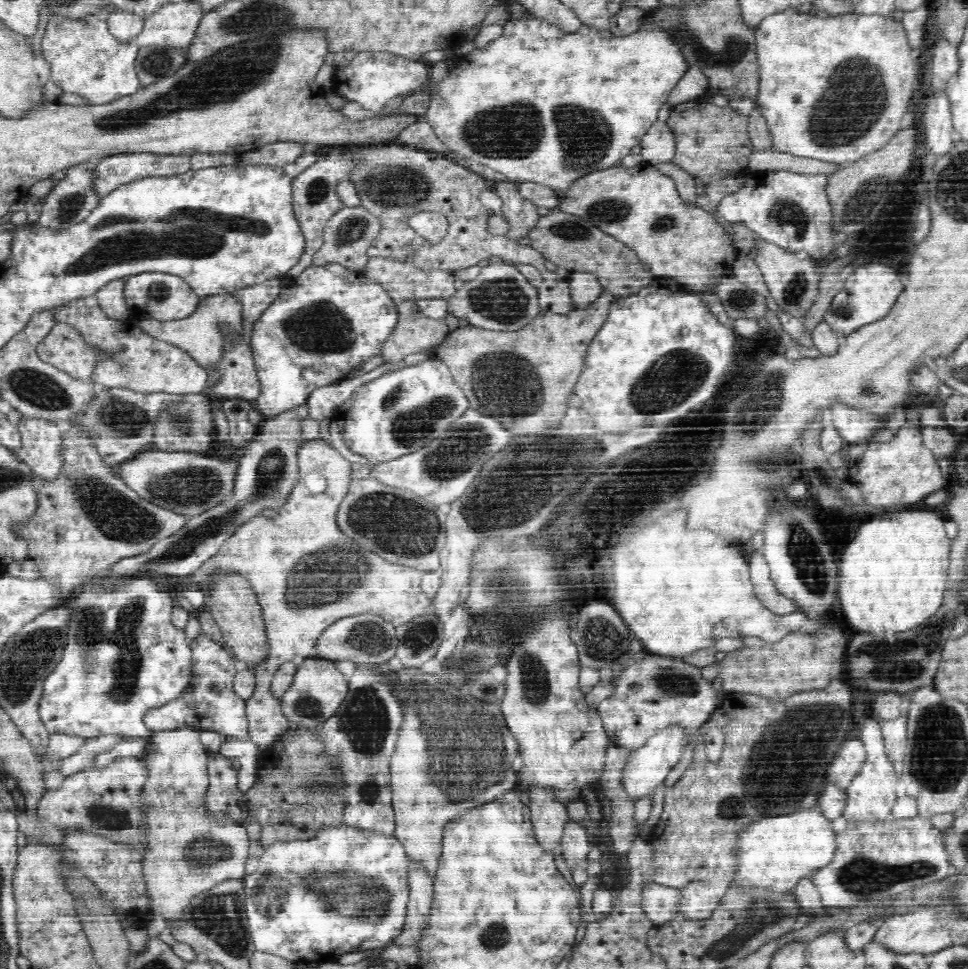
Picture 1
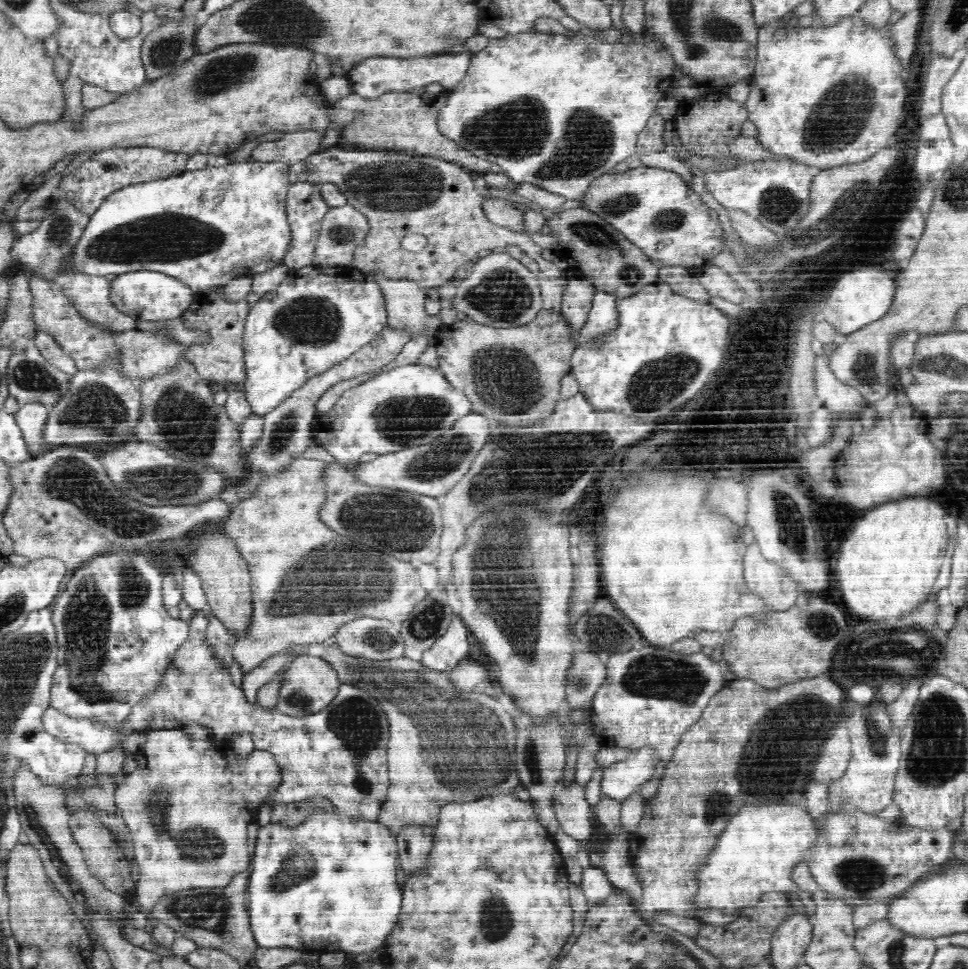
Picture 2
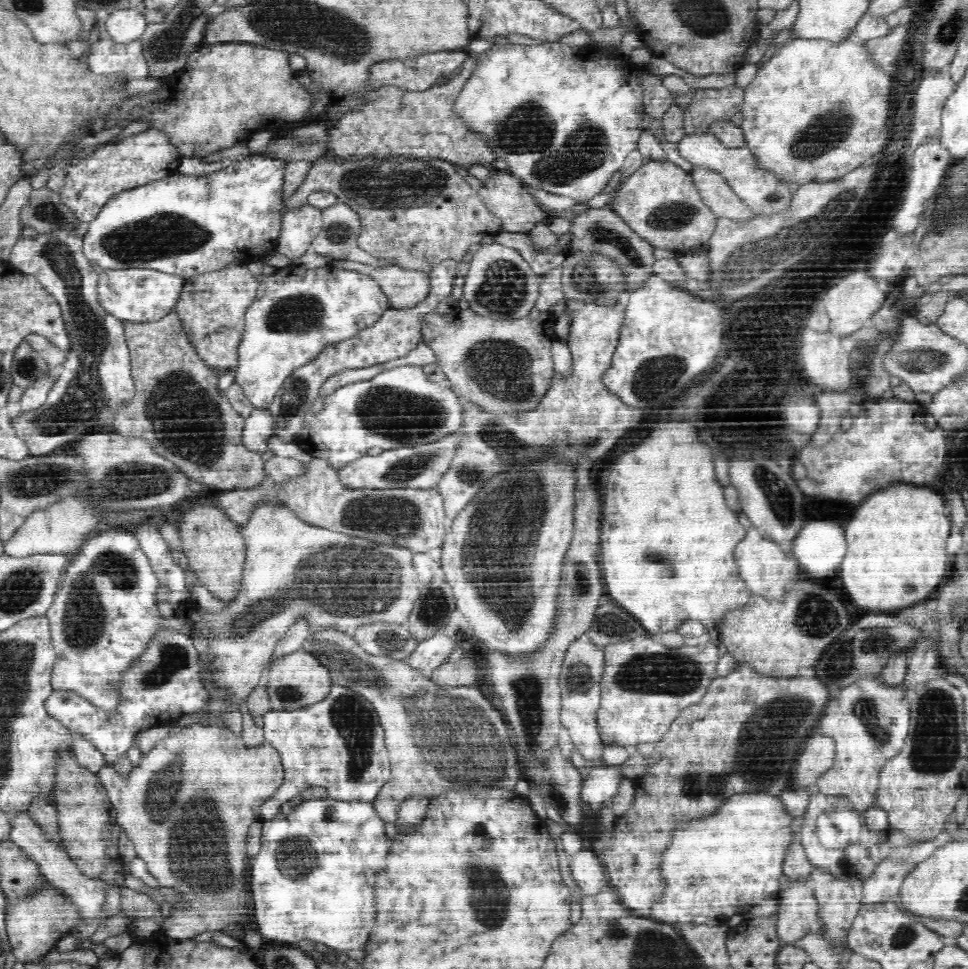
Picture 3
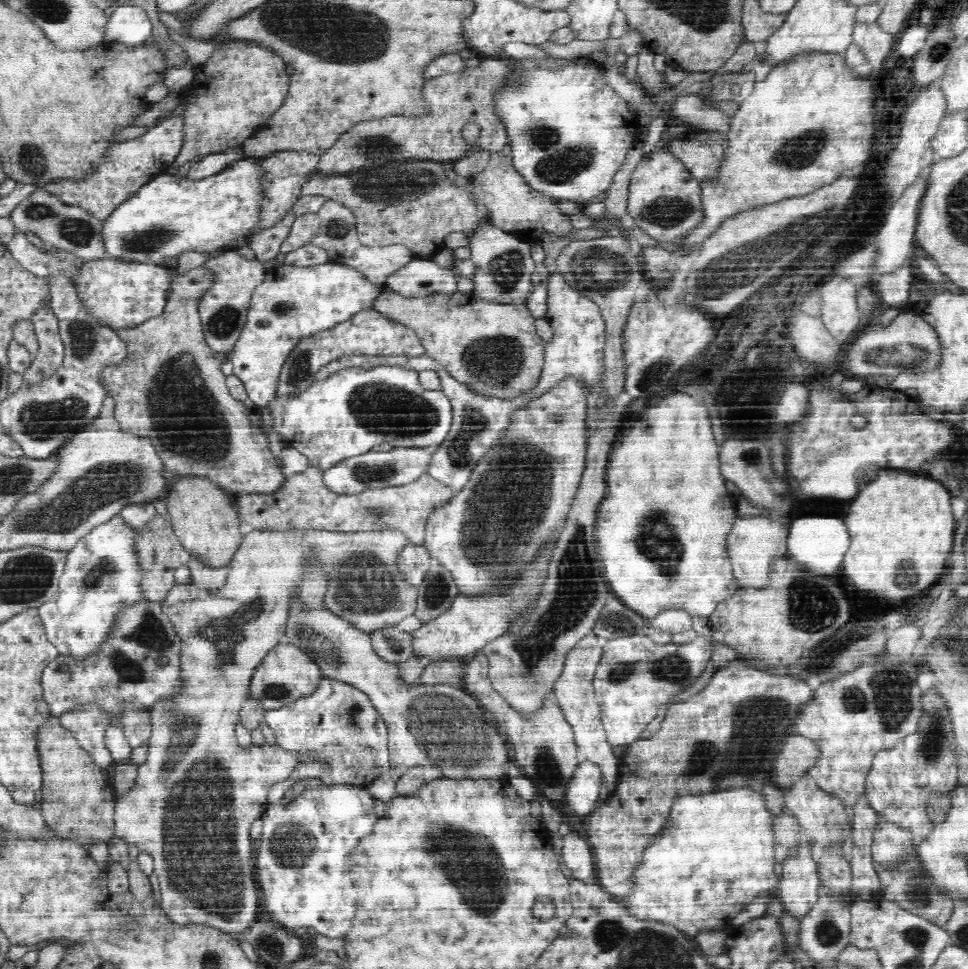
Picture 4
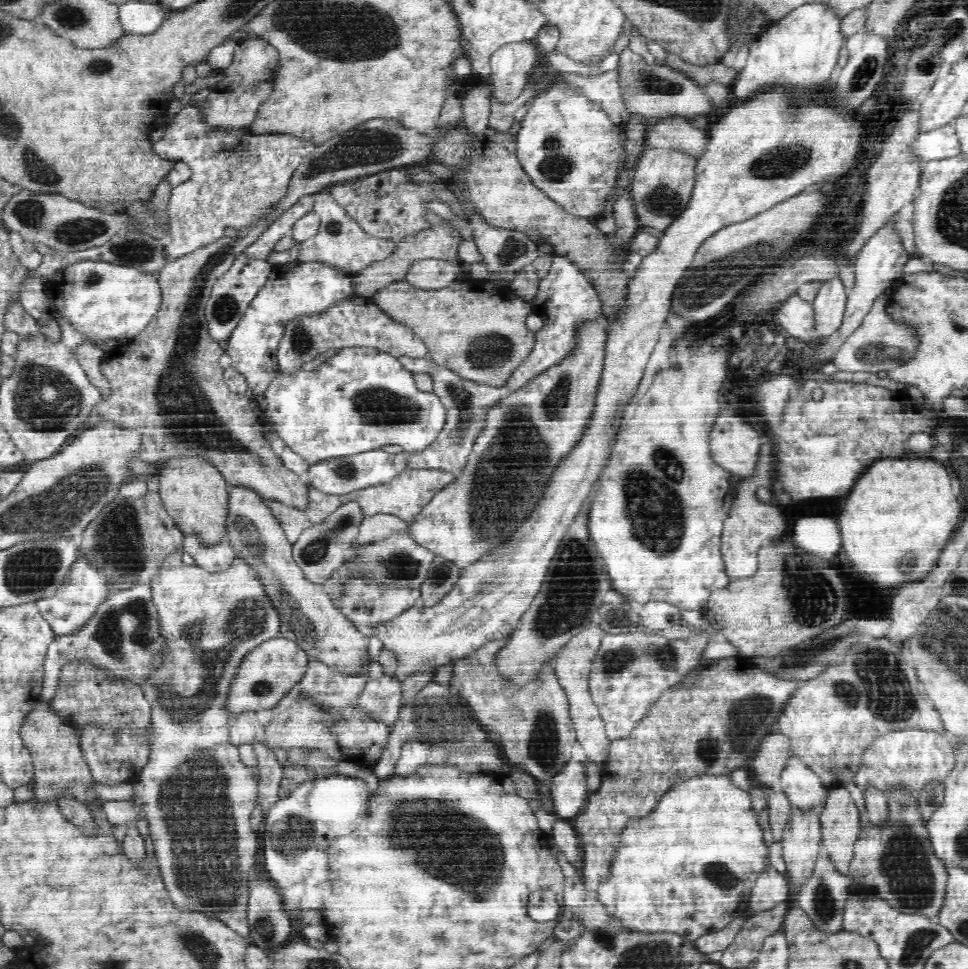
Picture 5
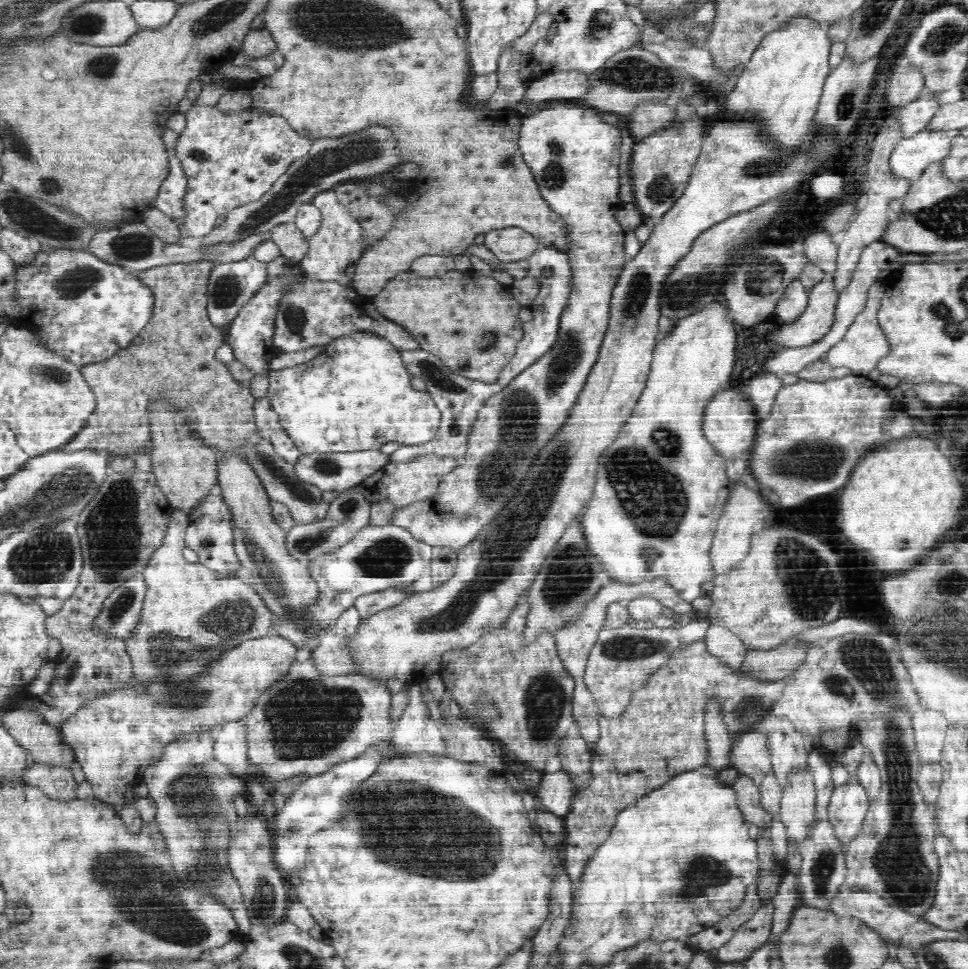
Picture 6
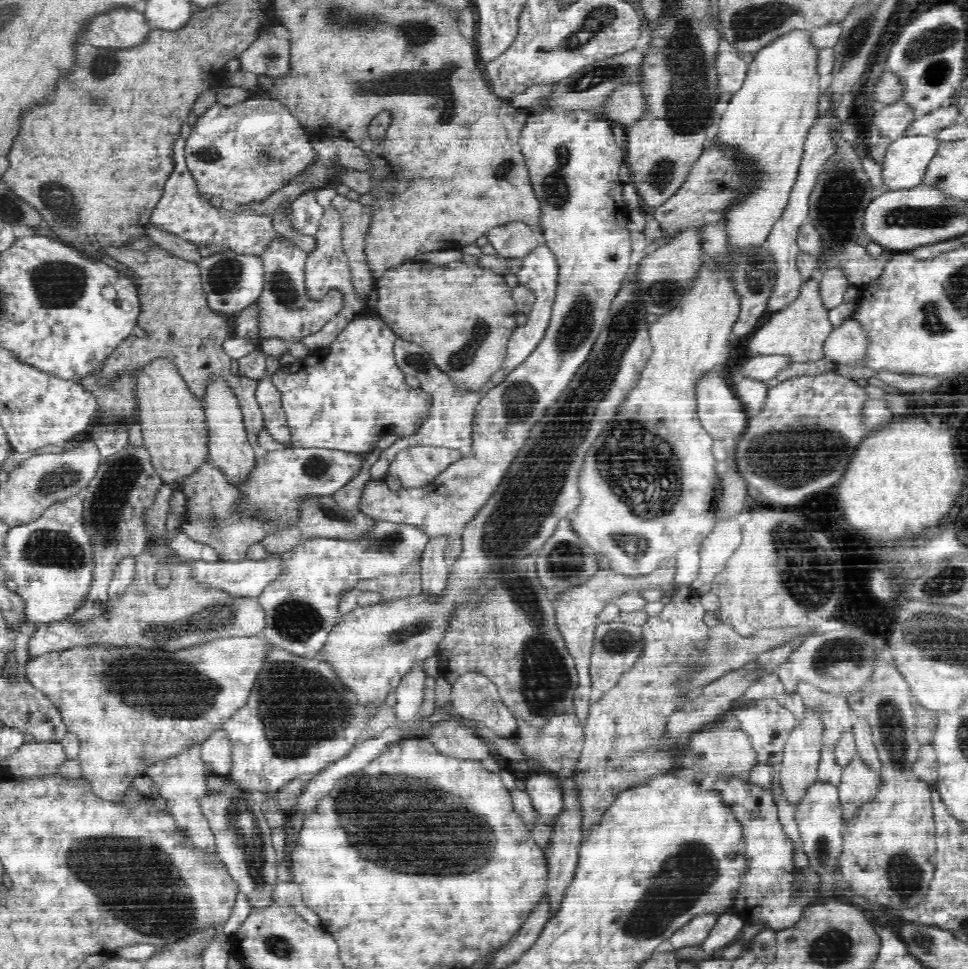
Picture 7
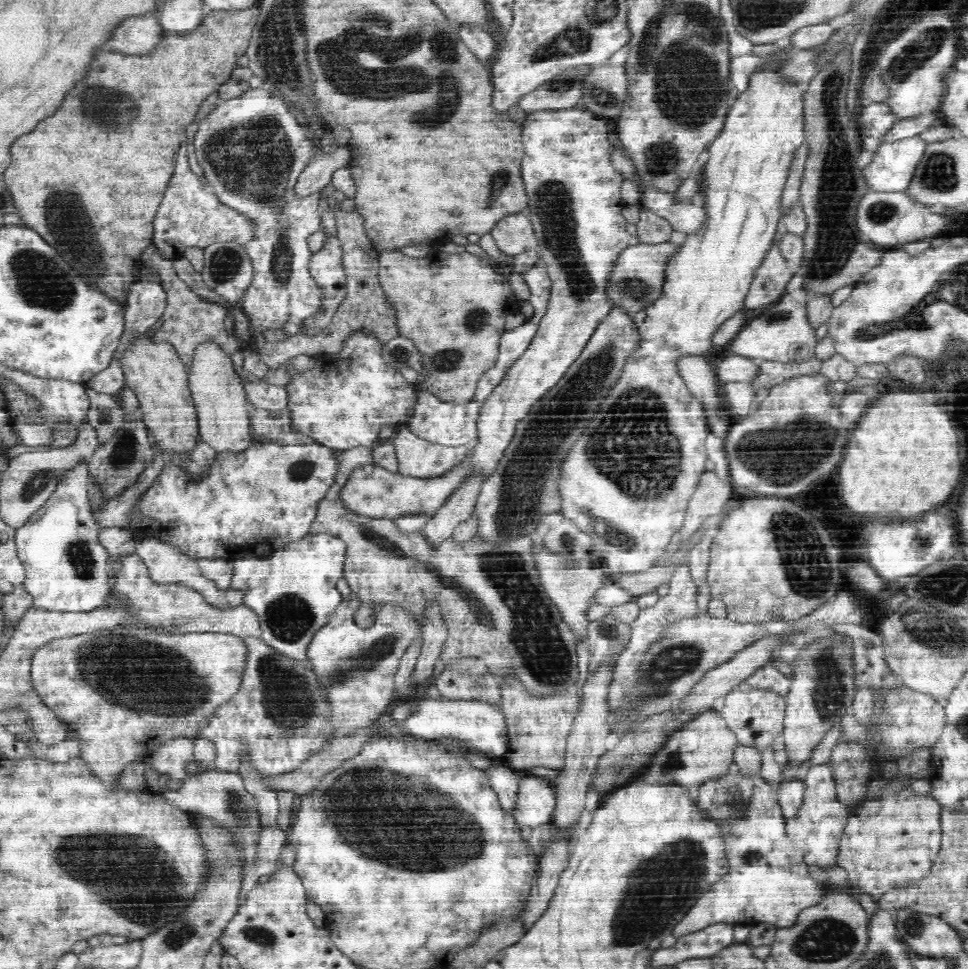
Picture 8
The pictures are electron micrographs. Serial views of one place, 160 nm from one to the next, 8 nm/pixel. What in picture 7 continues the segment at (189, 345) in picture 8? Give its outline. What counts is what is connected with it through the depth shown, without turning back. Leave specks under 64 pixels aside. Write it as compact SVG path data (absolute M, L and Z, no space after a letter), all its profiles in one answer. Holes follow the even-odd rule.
M155 245L144 250L128 250L125 247L106 249L106 254L122 262L132 270L133 283L136 285L141 313L137 325L146 332L144 338L128 336L121 345L105 360L102 370L77 381L86 391L97 399L97 415L92 419L92 426L98 424L100 416L115 416L129 425L133 416L139 413L136 397L136 375L156 358L168 358L174 363L178 373L186 382L194 397L203 402L207 390L207 380L212 375L221 375L238 399L242 410L245 429L250 439L256 440L265 428L262 411L255 398L258 380L245 375L232 374L232 359L222 349L222 343L230 334L230 324L226 314L213 311L207 303L207 296L201 285L201 272L197 264L183 263L180 257L168 254L167 250ZM100 379L108 379L106 386L101 386Z

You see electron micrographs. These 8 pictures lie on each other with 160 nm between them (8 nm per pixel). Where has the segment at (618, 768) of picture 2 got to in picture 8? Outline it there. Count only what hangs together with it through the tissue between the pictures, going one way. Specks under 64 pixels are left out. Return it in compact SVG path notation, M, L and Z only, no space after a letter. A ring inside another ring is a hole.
M531 774L521 779L516 795L518 798L515 799L511 816L518 826L534 828L540 824L552 823L556 808L556 793L552 783Z

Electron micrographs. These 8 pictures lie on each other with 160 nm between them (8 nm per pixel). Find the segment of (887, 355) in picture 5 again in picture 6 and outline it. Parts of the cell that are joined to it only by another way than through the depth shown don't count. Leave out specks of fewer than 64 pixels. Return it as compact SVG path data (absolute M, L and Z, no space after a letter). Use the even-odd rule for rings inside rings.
M874 282L874 284L870 286L864 310L862 310L862 312L856 316L856 320L850 324L848 330L846 330L846 334L844 334L844 338L842 338L836 346L832 346L832 348L828 350L826 360L832 366L836 368L848 367L854 375L863 375L866 377L876 369L878 360L884 358L884 356L890 352L888 338L884 336L878 324L878 308L880 307L883 291L884 287L880 282Z

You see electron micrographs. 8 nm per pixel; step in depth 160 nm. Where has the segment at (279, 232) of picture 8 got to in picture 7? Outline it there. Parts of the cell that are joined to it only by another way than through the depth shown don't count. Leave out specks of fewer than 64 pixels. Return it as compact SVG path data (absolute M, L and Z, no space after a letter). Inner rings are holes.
M252 93L244 102L232 106L217 102L209 106L191 126L184 154L190 175L196 179L197 189L201 194L208 198L218 196L224 203L236 205L265 201L290 180L300 177L316 160L312 140L308 139L306 131L289 111L289 107L263 93ZM308 191L290 204L290 217L287 221L296 234L316 235L322 220L323 208L318 204L315 191ZM275 235L259 256L264 267L264 286L254 306L258 308L258 334L262 338L300 343L302 338L322 330L342 310L344 295L338 289L327 291L320 299L309 297L305 287L305 262L309 253L294 246L289 238Z

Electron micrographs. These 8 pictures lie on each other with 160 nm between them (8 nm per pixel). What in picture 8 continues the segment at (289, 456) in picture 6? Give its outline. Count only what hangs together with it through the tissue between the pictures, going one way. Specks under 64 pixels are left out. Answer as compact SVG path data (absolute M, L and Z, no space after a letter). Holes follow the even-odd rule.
M252 382L245 385L246 399L252 409L263 409L274 415L287 408L288 393L284 387L270 386L262 382Z

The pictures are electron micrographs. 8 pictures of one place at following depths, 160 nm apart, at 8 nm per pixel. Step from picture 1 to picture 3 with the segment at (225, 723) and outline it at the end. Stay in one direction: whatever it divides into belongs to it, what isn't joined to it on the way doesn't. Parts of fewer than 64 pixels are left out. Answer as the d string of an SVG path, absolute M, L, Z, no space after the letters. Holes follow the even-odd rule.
M164 628L154 634L144 655L122 674L124 680L118 684L120 702L114 710L102 710L70 690L53 690L46 699L45 709L71 734L84 734L89 738L104 755L105 762L113 764L126 754L138 732L172 724L180 716L194 714L206 706L210 695L198 677L200 660L192 638ZM332 684L330 694L326 698L310 706L298 710L269 710L263 714L263 733L265 741L270 743L281 756L281 763L285 773L283 783L278 790L260 807L262 821L270 820L277 816L280 806L292 800L312 786L327 788L330 798L342 802L374 802L380 788L390 780L391 766L389 752L385 745L385 729L380 724L380 719L370 701L354 690Z

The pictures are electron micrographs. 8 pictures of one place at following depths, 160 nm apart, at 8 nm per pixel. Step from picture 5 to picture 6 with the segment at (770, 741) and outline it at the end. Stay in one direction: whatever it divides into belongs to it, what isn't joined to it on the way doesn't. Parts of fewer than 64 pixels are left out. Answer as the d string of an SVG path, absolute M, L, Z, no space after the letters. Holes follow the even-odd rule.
M752 730L746 734L740 734L740 738L732 748L732 768L734 773L740 770L750 778L773 772L770 747L764 733Z

